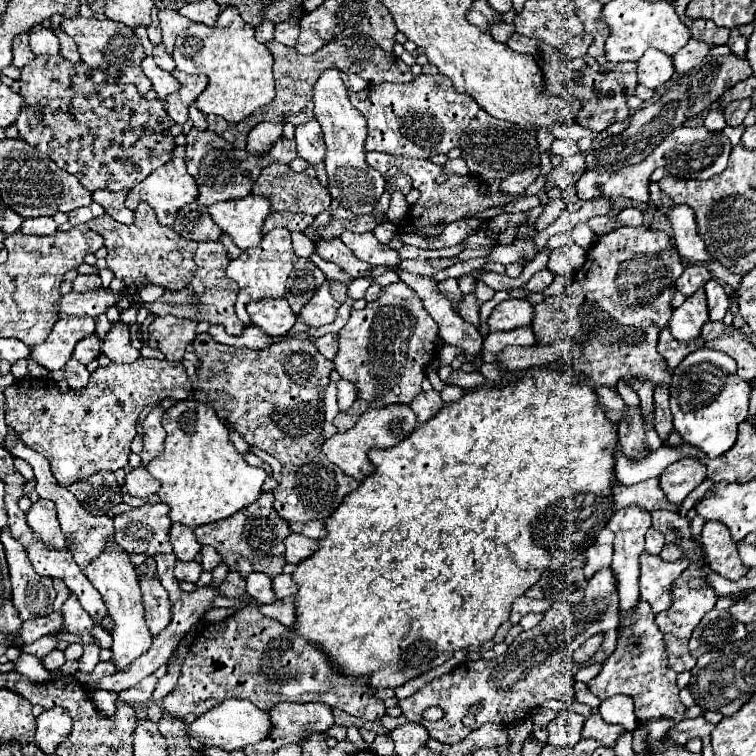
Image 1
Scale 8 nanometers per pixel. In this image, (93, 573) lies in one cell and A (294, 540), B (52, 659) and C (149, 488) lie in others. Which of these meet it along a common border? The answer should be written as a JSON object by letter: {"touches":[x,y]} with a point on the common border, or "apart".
{"A":"apart","B":"apart","C":"apart"}

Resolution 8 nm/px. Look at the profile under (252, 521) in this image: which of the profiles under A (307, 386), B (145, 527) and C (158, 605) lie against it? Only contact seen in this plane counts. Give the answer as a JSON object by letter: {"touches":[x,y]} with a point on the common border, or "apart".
{"A":{"touches":[277,511]},"B":"apart","C":"apart"}

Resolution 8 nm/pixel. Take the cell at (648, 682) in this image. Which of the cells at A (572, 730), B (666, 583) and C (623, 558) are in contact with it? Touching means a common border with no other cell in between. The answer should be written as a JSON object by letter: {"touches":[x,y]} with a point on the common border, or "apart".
{"A":"apart","B":{"touches":[649,606]},"C":{"touches":[632,611]}}

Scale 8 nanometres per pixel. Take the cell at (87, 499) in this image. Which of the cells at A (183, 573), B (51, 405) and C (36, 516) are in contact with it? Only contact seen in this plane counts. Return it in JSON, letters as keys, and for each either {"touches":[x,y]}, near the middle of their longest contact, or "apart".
{"A":"apart","B":{"touches":[90,476]},"C":"apart"}

